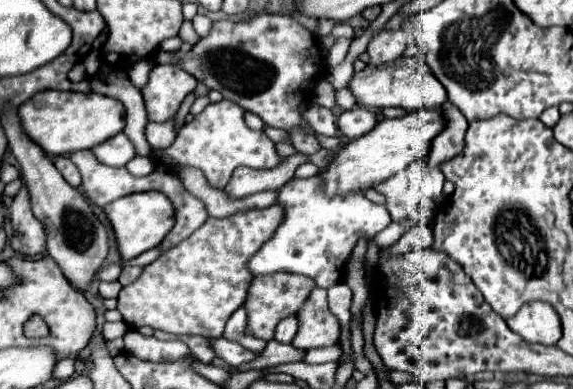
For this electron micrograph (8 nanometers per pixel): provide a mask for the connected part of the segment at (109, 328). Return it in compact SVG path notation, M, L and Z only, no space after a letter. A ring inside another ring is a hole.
M124 321L106 322L102 328L102 335L106 340L114 340L123 337L129 327Z

